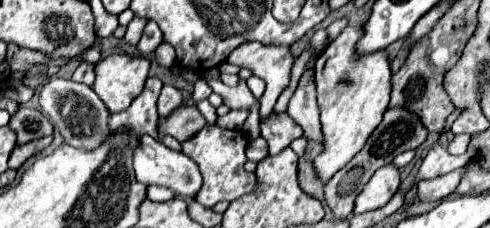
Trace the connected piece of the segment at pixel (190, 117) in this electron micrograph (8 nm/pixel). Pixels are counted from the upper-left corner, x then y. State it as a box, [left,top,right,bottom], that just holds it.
[159,106,207,142]

